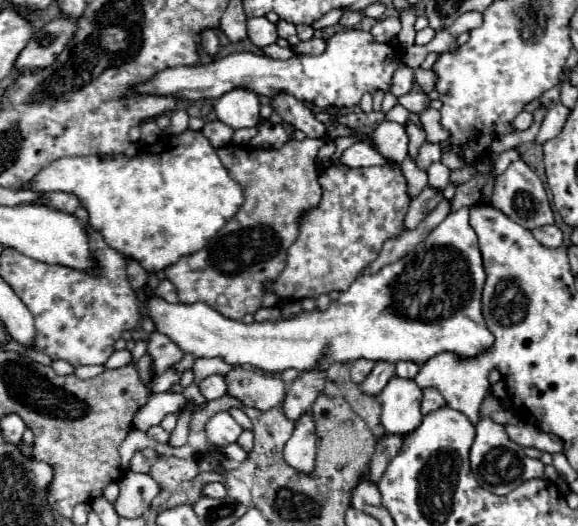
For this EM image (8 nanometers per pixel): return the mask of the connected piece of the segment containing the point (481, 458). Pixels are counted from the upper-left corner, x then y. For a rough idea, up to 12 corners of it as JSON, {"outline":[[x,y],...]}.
{"outline":[[479,421],[471,471],[483,489],[507,495],[543,477],[503,425]]}

